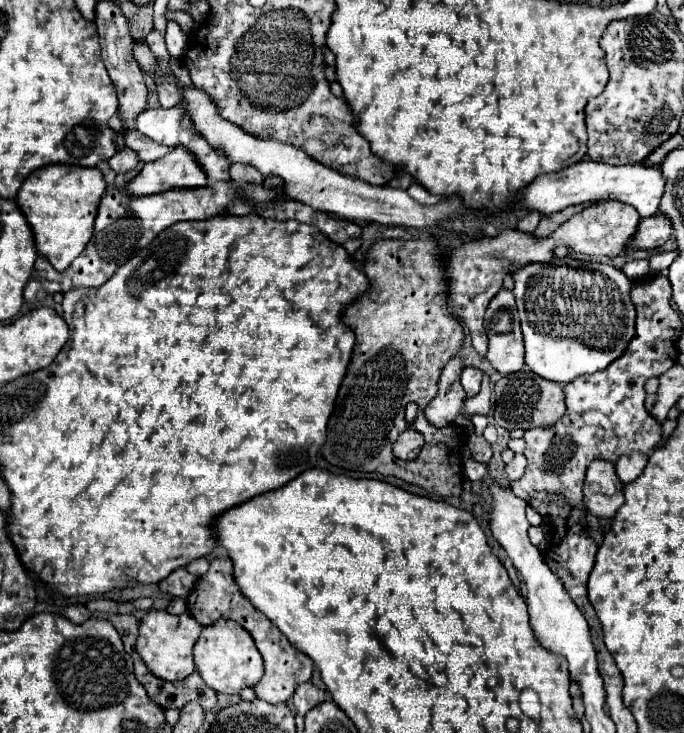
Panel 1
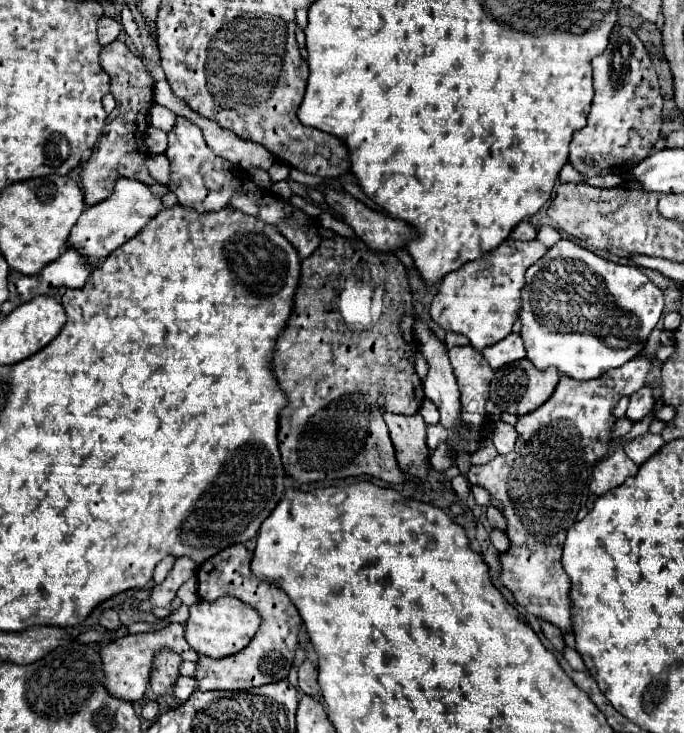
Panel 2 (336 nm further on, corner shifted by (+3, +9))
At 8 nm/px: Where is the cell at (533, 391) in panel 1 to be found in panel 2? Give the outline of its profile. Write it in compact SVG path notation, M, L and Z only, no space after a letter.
M521 359L521 361L509 363L509 365L505 365L505 367L495 371L495 379L491 381L491 395L489 395L489 399L495 405L499 405L501 411L525 415L525 413L537 409L539 405L543 405L545 399L549 399L549 395L557 387L559 377L561 375L559 375L559 371L555 367L537 369L537 367L533 367L533 363L529 363L529 359Z

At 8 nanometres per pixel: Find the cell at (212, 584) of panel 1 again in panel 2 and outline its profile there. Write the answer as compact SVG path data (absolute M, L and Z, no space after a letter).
M243 545L227 547L225 551L217 553L215 557L207 559L199 565L197 571L197 591L203 601L215 601L221 595L233 595L243 603L251 605L261 615L261 629L257 631L255 639L241 649L237 655L229 655L225 659L207 659L201 657L197 661L197 669L193 679L197 681L199 691L219 691L219 689L251 689L259 685L267 685L273 681L281 681L287 677L295 647L297 647L297 633L301 627L301 617L293 607L291 599L277 587L275 583L261 581L251 573L251 553Z

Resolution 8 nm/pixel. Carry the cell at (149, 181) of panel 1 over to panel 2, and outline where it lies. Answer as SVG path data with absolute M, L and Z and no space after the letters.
M121 177L109 199L93 207L87 207L83 211L83 215L79 217L79 223L69 233L67 247L79 251L85 257L85 261L95 267L117 247L121 247L125 241L135 237L145 227L145 223L149 223L161 209L163 209L161 199L153 195L149 187L145 187L143 183L137 183L135 179Z

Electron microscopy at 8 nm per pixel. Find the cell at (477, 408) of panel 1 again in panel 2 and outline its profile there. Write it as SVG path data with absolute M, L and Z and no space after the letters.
M509 239L495 251L481 255L481 259L469 261L457 271L451 271L441 281L437 295L431 303L431 319L437 321L446 332L465 335L475 351L505 339L521 311L521 287L525 285L525 271L549 251L539 239L515 241Z

